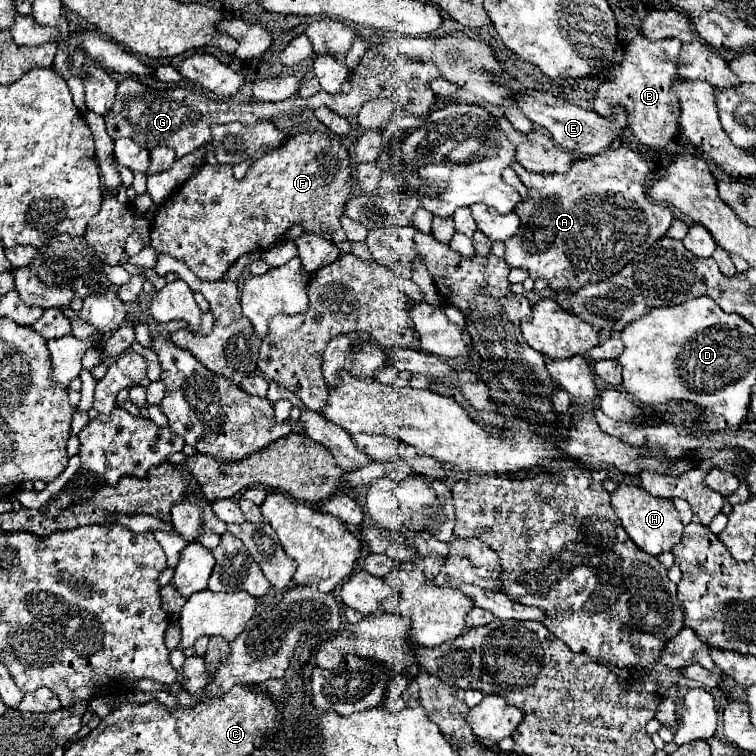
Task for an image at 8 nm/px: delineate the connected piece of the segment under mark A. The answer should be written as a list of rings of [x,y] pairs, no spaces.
[[[626,147],[580,159],[564,175],[530,173],[518,163],[512,169],[528,187],[528,199],[514,209],[520,217],[520,229],[504,243],[506,263],[526,269],[530,279],[546,279],[554,293],[576,293],[588,283],[616,275],[634,255],[664,237],[674,221],[670,207],[654,203],[646,195],[650,165]]]

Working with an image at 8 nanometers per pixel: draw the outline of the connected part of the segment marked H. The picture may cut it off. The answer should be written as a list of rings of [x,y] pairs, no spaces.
[[[620,485],[612,493],[612,507],[614,507],[622,527],[630,535],[630,539],[642,551],[646,551],[650,555],[660,555],[660,553],[670,551],[674,545],[680,543],[684,525],[678,521],[678,513],[668,499],[654,497],[648,491],[644,491],[642,487],[636,487],[636,485]]]

